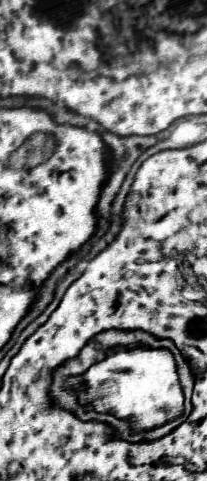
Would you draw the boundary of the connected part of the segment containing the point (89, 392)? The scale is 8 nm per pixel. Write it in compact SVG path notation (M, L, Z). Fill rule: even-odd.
M108 349L104 361L92 365L82 377L68 381L70 387L78 387L80 383L86 385L86 389L80 393L82 403L92 403L96 411L110 411L120 419L128 417L134 431L162 425L182 413L184 397L178 385L176 363L172 353L166 349Z

